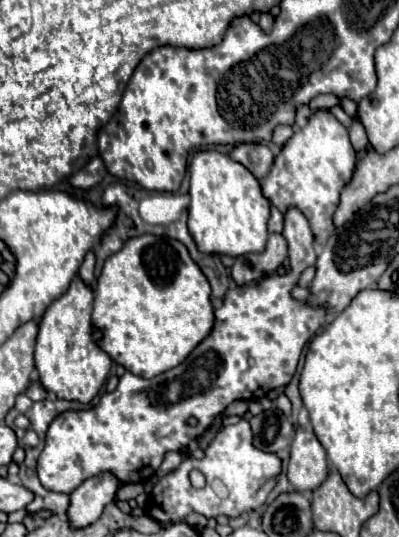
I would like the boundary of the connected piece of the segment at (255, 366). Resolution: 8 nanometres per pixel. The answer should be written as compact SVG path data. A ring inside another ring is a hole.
M288 209L284 215L282 235L288 243L290 271L280 277L268 275L258 285L232 285L224 295L222 307L214 311L214 327L210 335L186 357L184 363L154 379L126 373L120 379L116 391L104 393L94 409L66 411L50 423L46 447L38 457L38 479L42 487L56 493L72 493L84 479L104 471L112 471L122 483L144 483L156 473L156 467L160 467L166 451L180 451L184 445L200 437L212 425L214 417L218 417L232 401L252 401L264 397L272 389L286 387L290 383L302 347L326 321L326 307L292 297L292 289L298 285L300 273L316 263L314 235L300 211ZM188 417L196 417L198 425L186 425Z

